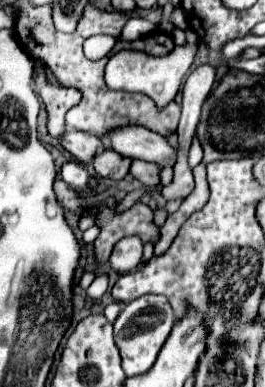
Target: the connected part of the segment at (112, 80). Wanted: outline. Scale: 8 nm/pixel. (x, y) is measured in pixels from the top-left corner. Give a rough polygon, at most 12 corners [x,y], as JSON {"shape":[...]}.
{"shape":[[197,34],[165,56],[117,52],[108,88],[143,92],[165,108],[181,88]]}

